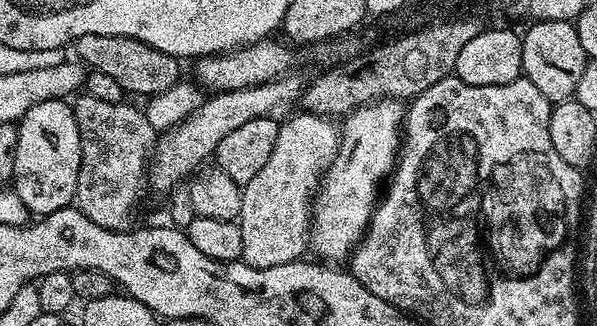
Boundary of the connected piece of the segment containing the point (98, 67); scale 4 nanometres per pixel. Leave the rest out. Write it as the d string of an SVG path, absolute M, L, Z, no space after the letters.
M83 35L75 42L76 60L84 63L90 70L111 75L126 91L165 89L178 80L178 58L167 55L155 47L140 41L138 37L120 37L119 35Z

